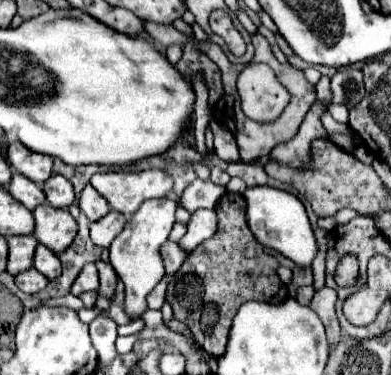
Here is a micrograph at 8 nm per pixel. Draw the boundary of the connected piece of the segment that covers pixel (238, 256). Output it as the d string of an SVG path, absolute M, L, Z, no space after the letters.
M227 192L219 200L219 206L215 208L215 212L217 212L217 218L219 218L217 234L213 238L201 242L191 252L191 258L187 258L187 262L183 262L183 266L177 270L177 274L173 274L169 278L165 298L171 304L173 314L175 314L177 320L179 320L179 314L183 312L181 322L187 324L187 328L191 330L193 340L199 344L199 348L203 348L205 352L209 352L215 358L221 358L225 354L229 328L231 328L233 316L237 314L239 306L249 302L249 300L279 304L279 302L285 302L289 298L289 290L277 276L279 262L263 250L263 246L255 240L255 236L249 230L249 224L247 224L247 218L245 218L245 198L241 194L229 194Z

